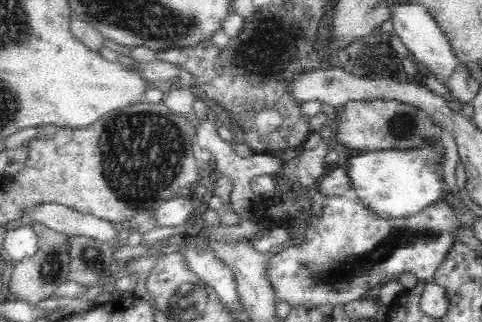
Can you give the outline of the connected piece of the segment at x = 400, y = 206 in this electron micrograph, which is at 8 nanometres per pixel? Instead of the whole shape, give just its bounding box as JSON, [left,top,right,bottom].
[347,137,448,217]

